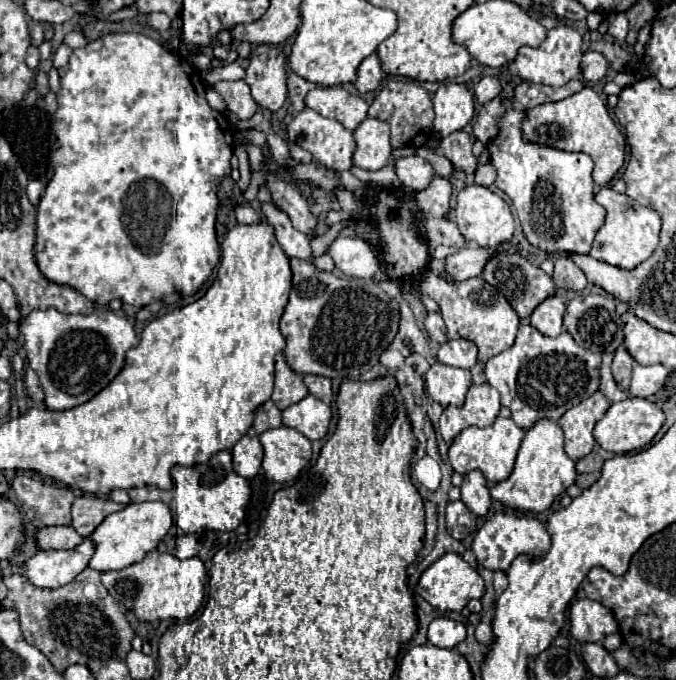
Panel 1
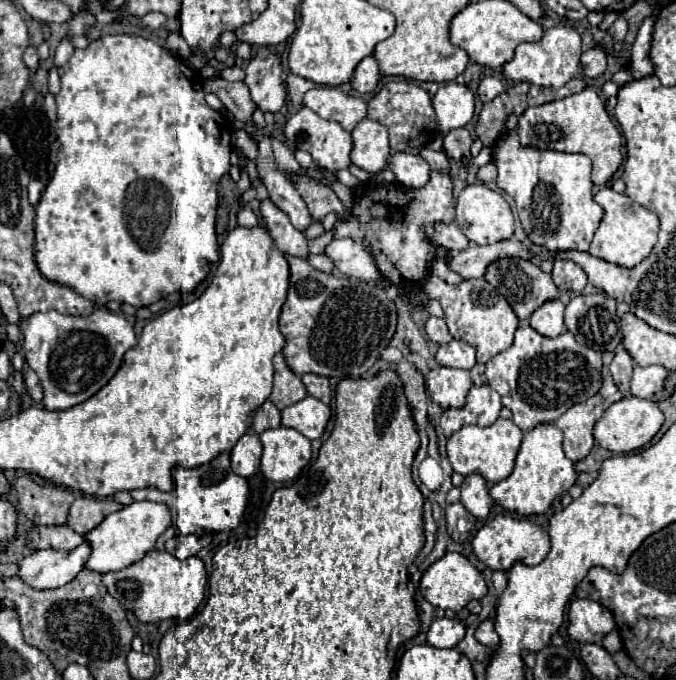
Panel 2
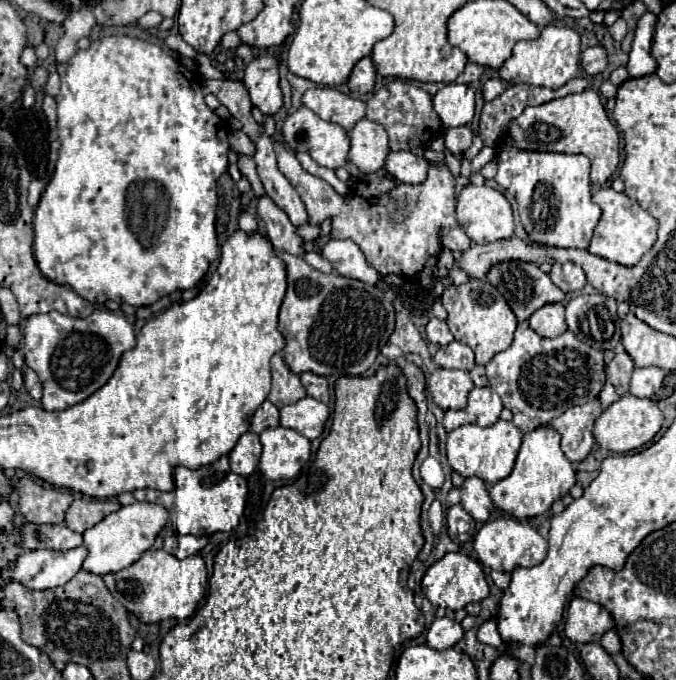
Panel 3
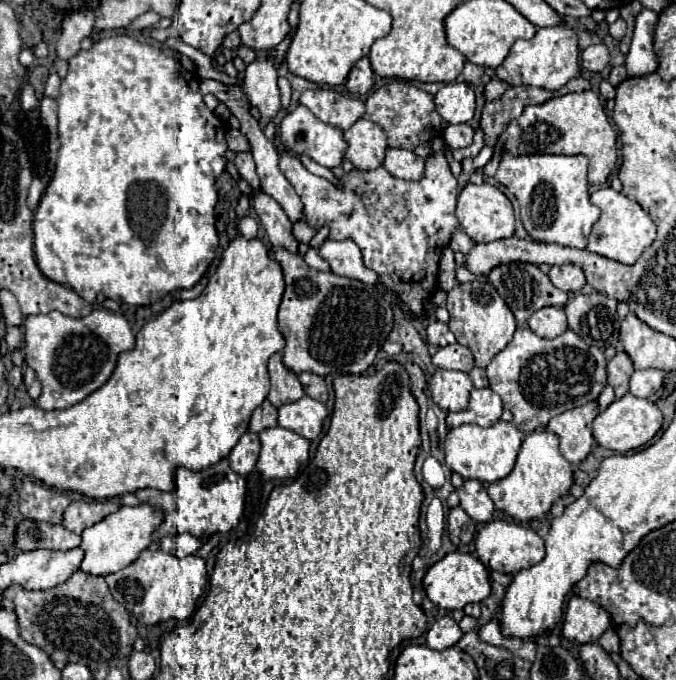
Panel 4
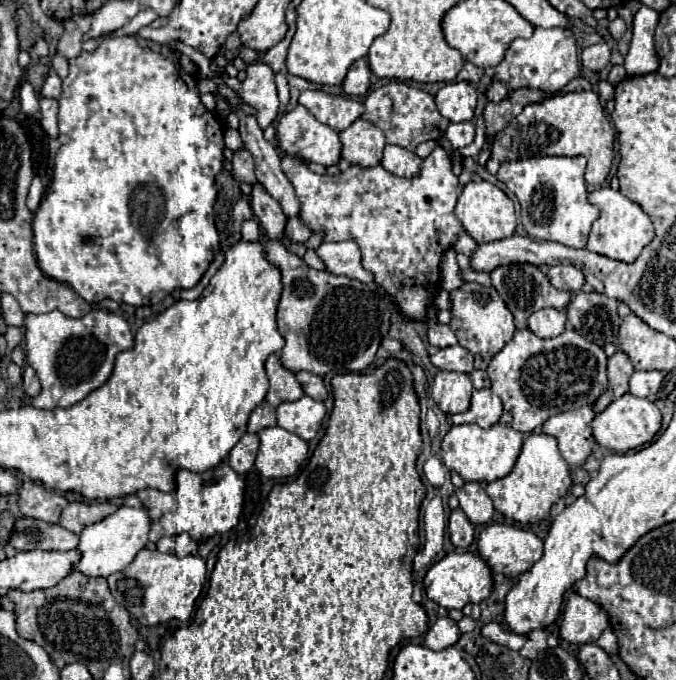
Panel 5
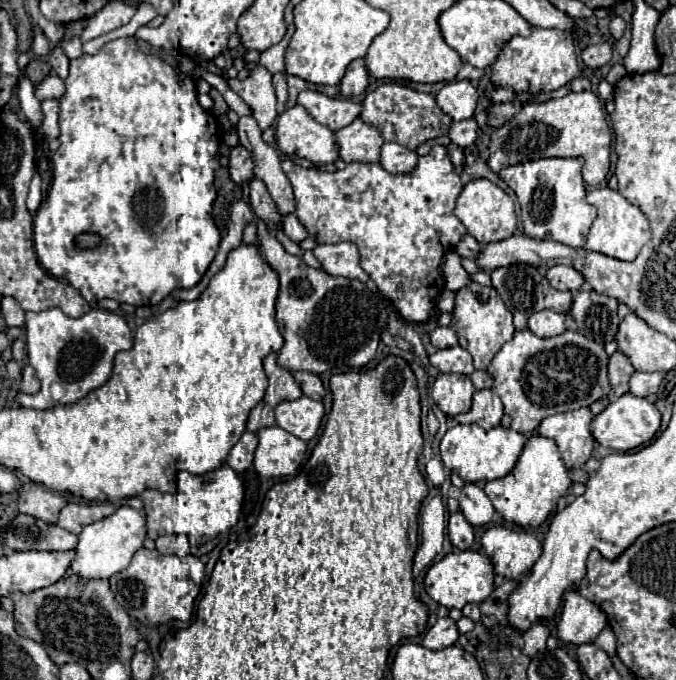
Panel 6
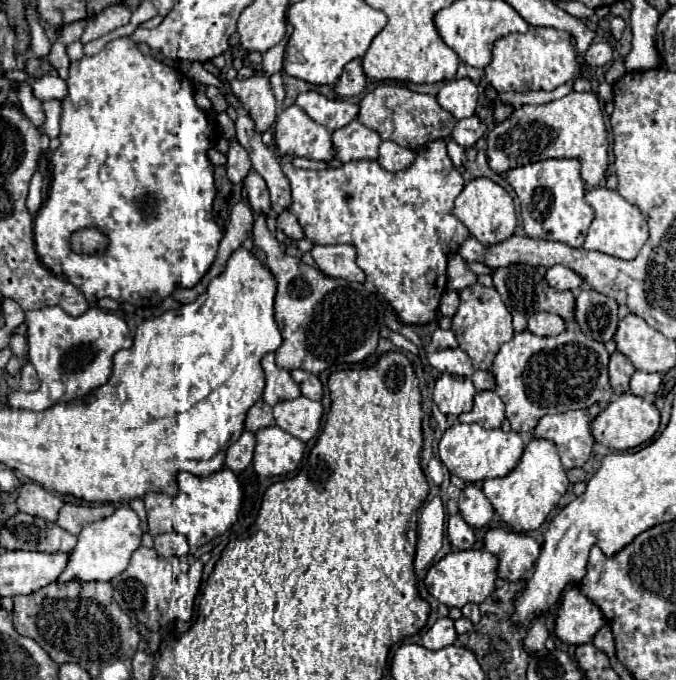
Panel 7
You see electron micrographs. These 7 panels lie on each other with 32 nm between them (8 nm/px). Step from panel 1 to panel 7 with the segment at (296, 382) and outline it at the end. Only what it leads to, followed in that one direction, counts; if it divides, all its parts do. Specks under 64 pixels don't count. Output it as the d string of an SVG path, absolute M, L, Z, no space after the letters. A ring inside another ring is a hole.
M272 352L262 358L262 368L266 372L266 388L264 388L264 396L262 396L266 404L276 406L282 400L294 400L302 394L300 386L292 380L290 372L276 366Z

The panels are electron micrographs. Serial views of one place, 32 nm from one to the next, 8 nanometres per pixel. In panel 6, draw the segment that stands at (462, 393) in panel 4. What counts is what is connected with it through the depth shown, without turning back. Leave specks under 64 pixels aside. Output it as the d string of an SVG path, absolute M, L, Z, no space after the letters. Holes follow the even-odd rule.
M454 372L438 374L434 388L432 388L434 402L448 416L468 412L472 404L472 394L474 394L472 380L468 376L460 376Z

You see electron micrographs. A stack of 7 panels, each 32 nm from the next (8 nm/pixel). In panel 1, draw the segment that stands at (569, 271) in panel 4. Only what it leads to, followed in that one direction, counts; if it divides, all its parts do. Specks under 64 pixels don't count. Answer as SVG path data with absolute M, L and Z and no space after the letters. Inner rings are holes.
M560 256L554 264L554 282L558 288L580 292L588 282L584 272L574 264L570 256Z

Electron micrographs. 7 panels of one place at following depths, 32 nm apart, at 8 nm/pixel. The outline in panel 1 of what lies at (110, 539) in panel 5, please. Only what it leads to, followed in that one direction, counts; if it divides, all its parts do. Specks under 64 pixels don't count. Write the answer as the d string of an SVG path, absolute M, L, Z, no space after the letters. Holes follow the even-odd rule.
M142 502L142 504L128 504L124 510L110 514L94 532L92 538L96 542L96 552L90 560L90 568L98 572L108 570L122 570L134 562L144 560L148 552L152 552L160 542L168 542L170 528L172 528L172 512L170 506L164 502Z

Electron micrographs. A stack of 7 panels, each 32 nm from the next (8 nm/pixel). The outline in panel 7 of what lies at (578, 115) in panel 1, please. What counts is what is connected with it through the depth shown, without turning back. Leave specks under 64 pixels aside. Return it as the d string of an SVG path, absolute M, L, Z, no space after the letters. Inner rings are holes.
M570 92L542 106L526 104L488 134L488 164L498 174L546 158L580 158L580 174L588 186L598 186L606 178L608 130L600 102L592 92Z

